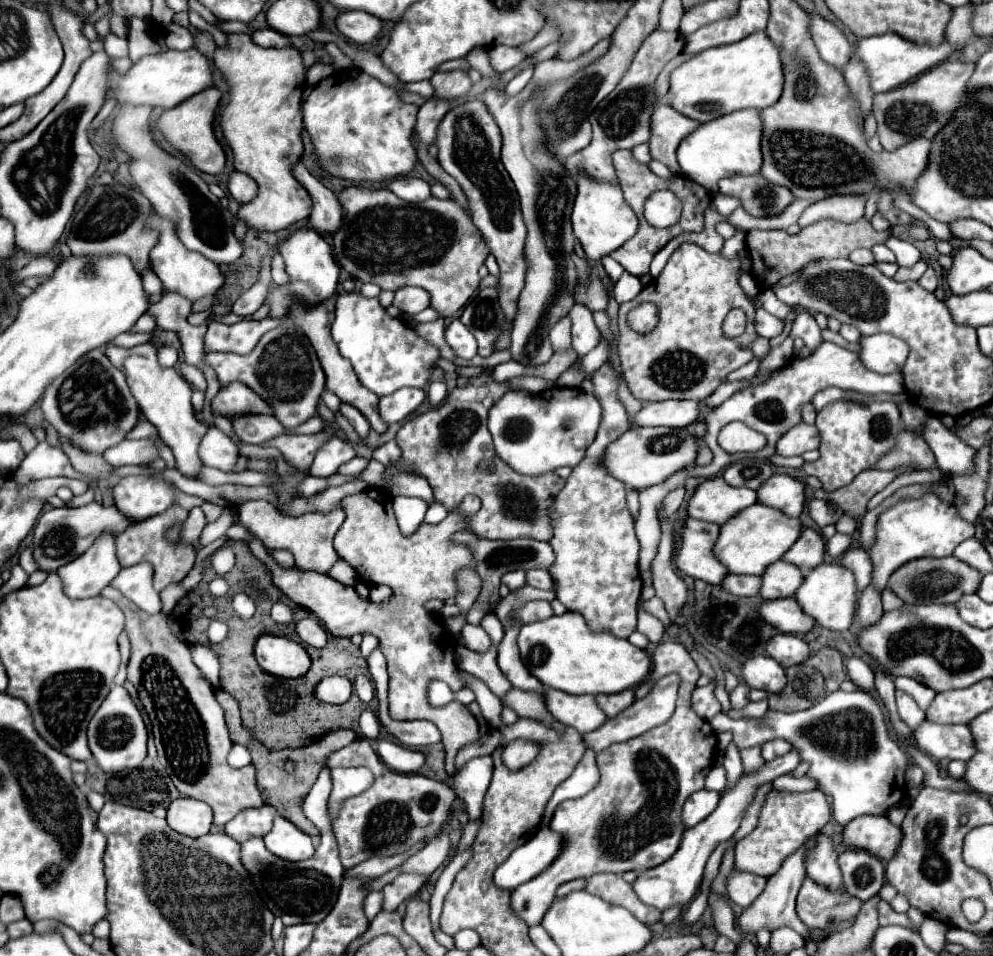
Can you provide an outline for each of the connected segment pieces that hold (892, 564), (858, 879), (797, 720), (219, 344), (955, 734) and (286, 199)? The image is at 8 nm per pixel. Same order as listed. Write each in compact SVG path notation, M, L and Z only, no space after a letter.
M925 493L921 497L907 497L893 503L877 519L877 541L869 549L873 561L873 583L883 591L889 577L905 563L921 557L949 557L953 549L975 535L975 527L965 523L953 505L941 501L935 493Z
M847 849L839 853L839 867L843 873L845 889L861 901L875 897L883 887L885 867L869 851Z
M857 689L853 693L835 691L821 703L795 713L767 711L763 717L733 721L719 713L711 719L715 733L733 733L735 745L755 747L773 739L789 741L801 755L801 761L809 763L807 775L817 783L817 789L827 797L831 795L833 819L845 827L849 821L861 815L889 813L889 807L899 805L907 795L905 767L909 757L905 749L891 739L887 717L875 695Z
M267 317L261 321L239 321L235 325L225 325L221 321L215 321L209 325L205 335L205 351L233 351L233 353L249 353L261 335L273 327L279 327L285 323L277 317Z
M927 719L913 733L917 749L933 759L961 759L969 761L975 753L973 735L965 725L941 725Z
M227 33L227 45L215 51L215 65L223 73L229 83L231 99L221 115L221 129L225 139L235 155L235 169L253 177L259 185L259 193L253 201L241 205L235 219L243 221L253 231L283 231L293 227L297 221L303 221L311 215L313 203L309 193L301 187L301 183L293 177L293 163L303 153L303 121L301 121L301 93L305 85L305 65L301 61L301 53L295 47L285 49L265 49L249 35Z

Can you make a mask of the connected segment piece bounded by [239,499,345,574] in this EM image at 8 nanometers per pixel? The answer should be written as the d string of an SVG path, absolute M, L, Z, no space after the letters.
M257 499L245 501L245 505L239 507L239 519L240 524L255 533L267 549L285 549L293 553L296 566L303 570L327 574L331 565L339 558L333 547L333 537L345 521L345 511L341 503L337 503L335 509L331 509L327 515L305 513L301 517L285 517L269 501Z

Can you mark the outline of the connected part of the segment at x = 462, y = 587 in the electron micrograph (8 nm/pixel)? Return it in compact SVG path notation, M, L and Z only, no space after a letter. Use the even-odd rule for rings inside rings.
M473 567L459 569L455 575L455 581L459 585L459 593L455 595L455 603L461 607L461 615L467 615L473 601L477 599L481 591L481 577L473 571Z

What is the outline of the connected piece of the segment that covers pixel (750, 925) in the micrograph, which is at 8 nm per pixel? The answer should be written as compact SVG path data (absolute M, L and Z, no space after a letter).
M807 839L805 845L803 845L799 851L795 851L793 855L789 855L789 857L785 859L785 863L781 865L781 869L767 879L767 887L765 887L765 891L753 901L753 907L743 909L741 917L737 919L737 927L739 927L745 935L755 935L755 933L761 931L761 929L775 931L775 927L791 927L791 929L795 929L797 933L801 933L803 939L813 939L813 935L817 935L815 931L811 931L809 927L805 927L805 925L799 921L797 913L795 913L795 897L797 897L797 891L799 891L799 887L801 887L801 883L803 883L803 879L805 879L805 865L803 865L803 861L805 861L805 851L807 851L807 847L809 847L811 843L813 843L813 841Z

